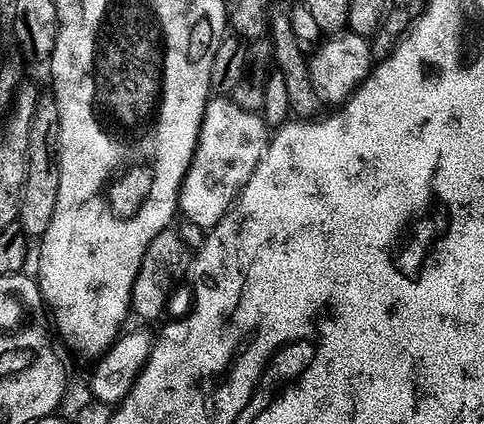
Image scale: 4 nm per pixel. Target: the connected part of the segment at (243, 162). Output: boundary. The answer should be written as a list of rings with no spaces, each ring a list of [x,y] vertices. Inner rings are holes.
[[[215,96],[211,100],[210,104],[206,106],[206,118],[202,121],[202,134],[198,137],[198,150],[194,152],[194,162],[190,165],[190,170],[186,173],[186,182],[182,185],[182,196],[180,198],[180,213],[184,218],[187,217],[194,225],[199,225],[203,231],[209,231],[215,229],[216,226],[225,219],[226,214],[230,212],[234,207],[235,201],[242,193],[242,188],[250,182],[252,175],[258,169],[258,164],[262,162],[262,156],[266,153],[266,150],[270,148],[270,143],[272,140],[271,130],[266,130],[266,125],[261,121],[261,116],[258,113],[250,113],[246,109],[242,109],[237,100],[230,99],[230,101],[225,101],[224,98]]]

